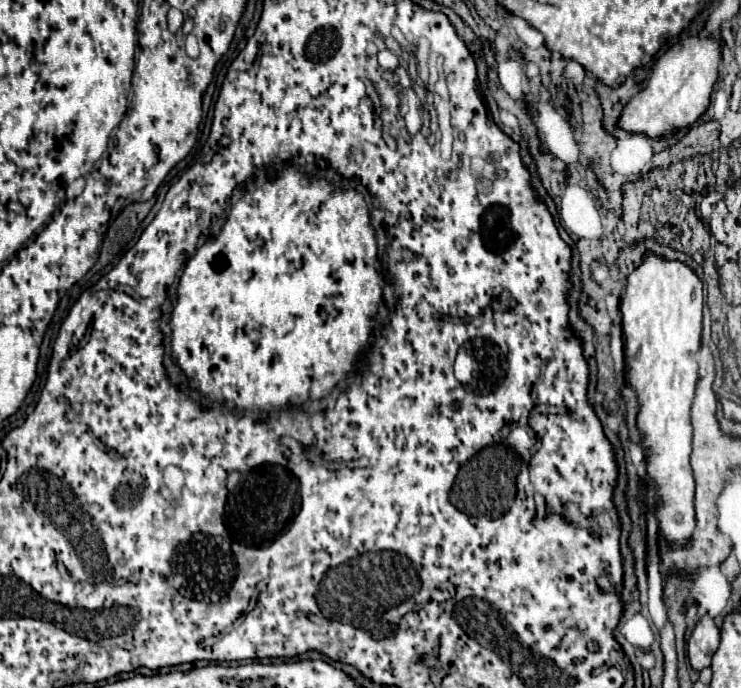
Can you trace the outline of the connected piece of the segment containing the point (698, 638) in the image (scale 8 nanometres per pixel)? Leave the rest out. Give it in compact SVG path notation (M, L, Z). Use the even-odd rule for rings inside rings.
M704 615L688 639L688 659L692 667L698 671L708 667L712 663L712 655L718 649L718 643L720 643L718 627L714 625L712 617Z

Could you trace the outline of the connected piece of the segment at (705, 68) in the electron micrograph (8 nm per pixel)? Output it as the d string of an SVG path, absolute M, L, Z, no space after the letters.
M716 35L686 37L672 45L656 59L642 89L624 105L618 127L630 133L642 133L650 139L668 139L680 129L694 125L710 105L710 95L718 81L720 51L722 45Z

